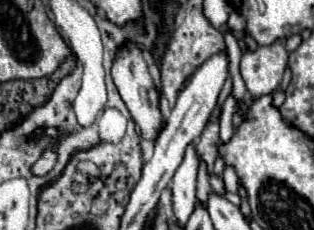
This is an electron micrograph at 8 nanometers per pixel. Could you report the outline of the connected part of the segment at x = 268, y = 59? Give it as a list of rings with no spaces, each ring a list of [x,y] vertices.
[[[238,39],[238,44],[242,50],[240,73],[248,93],[252,97],[260,97],[278,89],[288,65],[284,41],[274,41],[272,45],[258,47],[256,51],[250,51],[241,39]]]

